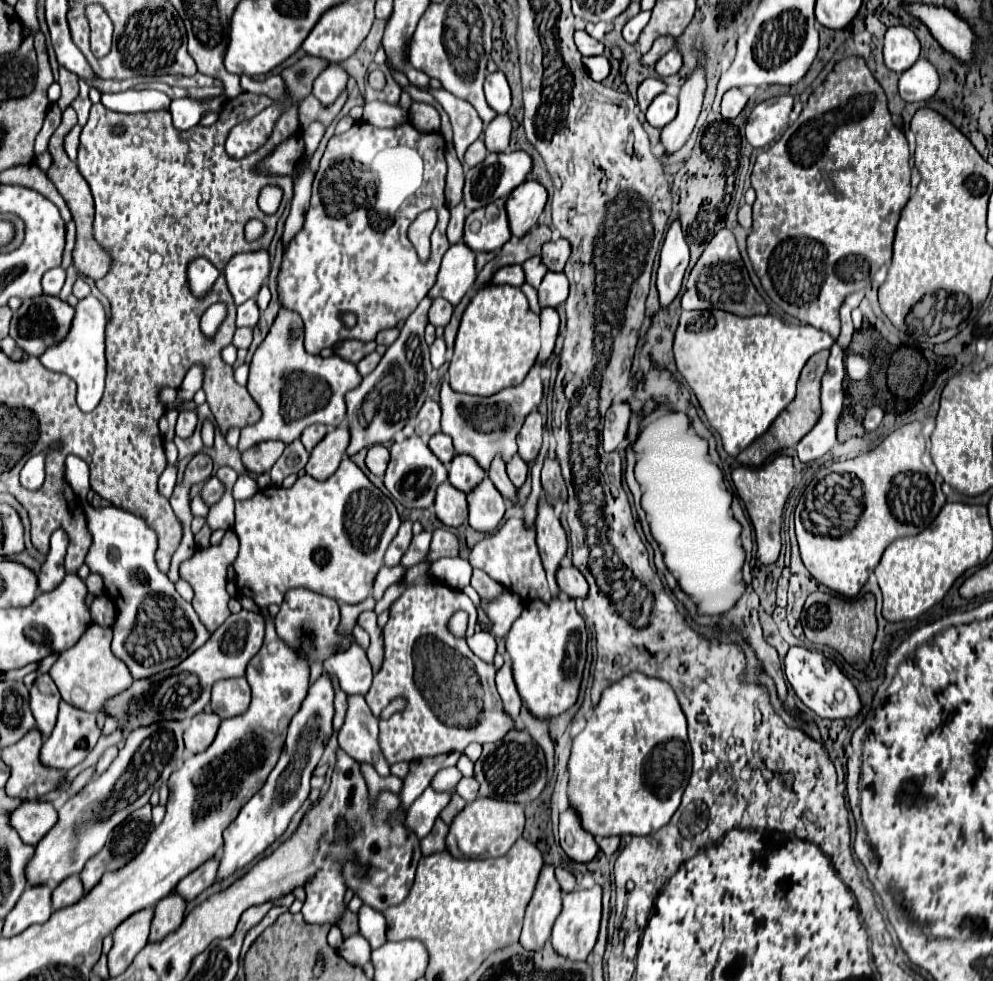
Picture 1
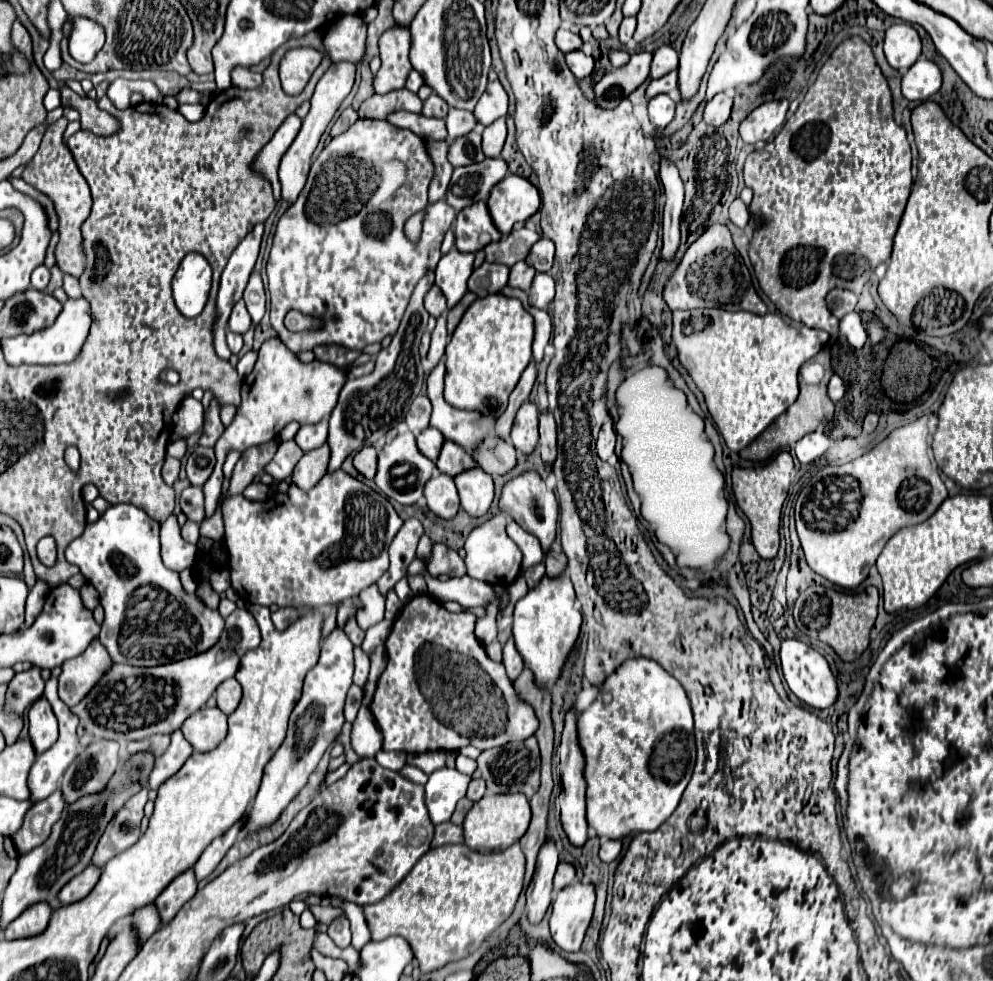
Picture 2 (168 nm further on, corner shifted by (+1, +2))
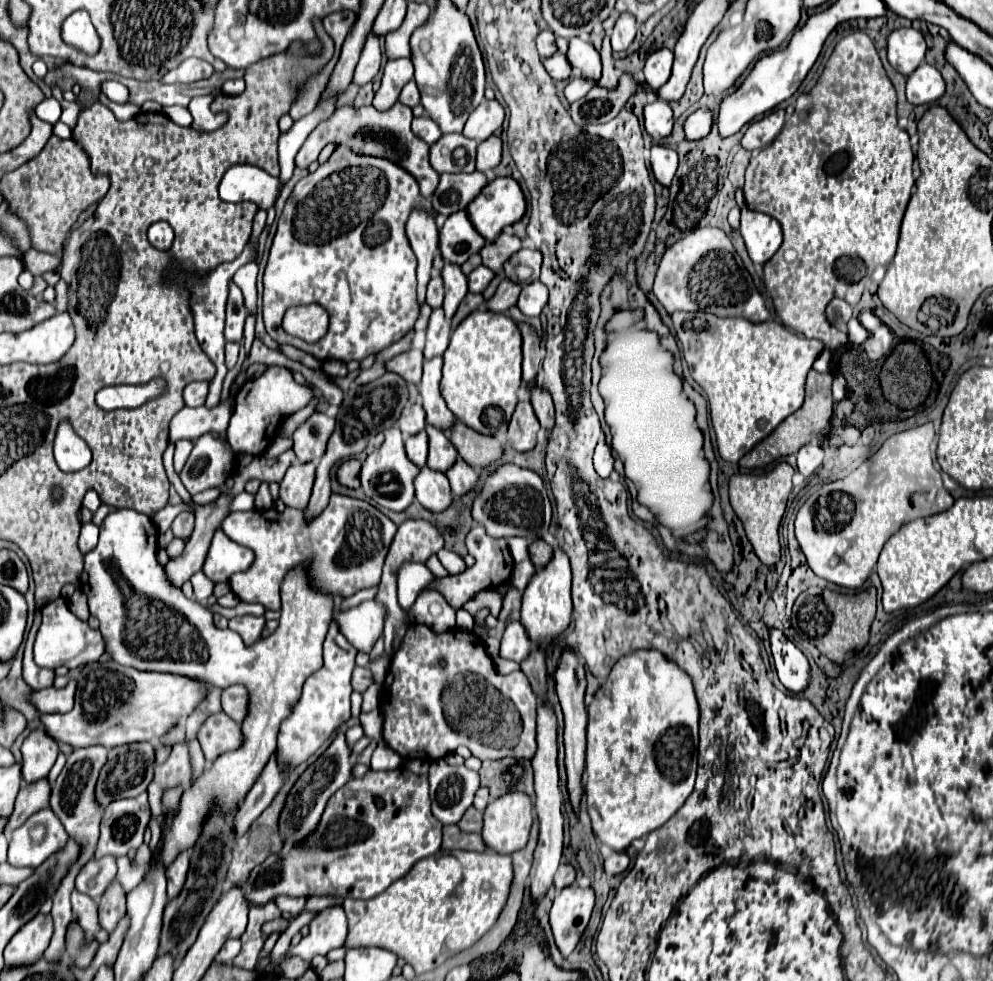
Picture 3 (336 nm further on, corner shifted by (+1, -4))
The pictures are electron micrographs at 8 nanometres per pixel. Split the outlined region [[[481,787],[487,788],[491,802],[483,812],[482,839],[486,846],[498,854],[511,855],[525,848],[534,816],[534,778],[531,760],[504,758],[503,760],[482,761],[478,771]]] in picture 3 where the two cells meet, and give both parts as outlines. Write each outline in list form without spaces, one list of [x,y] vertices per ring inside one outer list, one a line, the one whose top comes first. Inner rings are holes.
[[[510,757],[485,760],[478,774],[481,787],[487,788],[491,801],[515,791],[535,797],[531,760]]]
[[[519,791],[510,792],[489,802],[483,812],[482,839],[486,846],[493,852],[511,855],[513,852],[525,848],[529,840],[531,827],[535,822],[534,798]]]

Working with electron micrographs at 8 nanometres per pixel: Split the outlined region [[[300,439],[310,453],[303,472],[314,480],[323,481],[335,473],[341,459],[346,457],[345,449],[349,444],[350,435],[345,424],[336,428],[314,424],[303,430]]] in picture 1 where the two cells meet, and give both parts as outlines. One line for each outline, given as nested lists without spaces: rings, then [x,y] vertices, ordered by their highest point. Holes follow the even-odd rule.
[[[314,424],[308,426],[306,430],[303,430],[300,439],[305,449],[307,449],[307,452],[312,452],[313,448],[325,438],[328,430],[329,427],[324,424]]]
[[[342,424],[336,428],[329,428],[325,438],[319,442],[305,465],[304,473],[314,480],[327,480],[339,467],[341,459],[346,457],[345,449],[349,444],[348,426]]]

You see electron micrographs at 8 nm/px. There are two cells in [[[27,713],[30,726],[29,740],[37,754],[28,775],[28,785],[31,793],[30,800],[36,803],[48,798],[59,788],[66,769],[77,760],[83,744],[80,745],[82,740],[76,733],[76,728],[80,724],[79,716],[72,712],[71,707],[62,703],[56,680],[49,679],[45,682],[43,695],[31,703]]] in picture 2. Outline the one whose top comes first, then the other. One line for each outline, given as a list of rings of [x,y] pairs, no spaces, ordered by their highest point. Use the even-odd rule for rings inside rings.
[[[49,679],[45,682],[44,697],[50,702],[52,711],[54,712],[57,724],[59,726],[58,739],[54,741],[53,747],[47,748],[44,752],[37,755],[36,761],[34,762],[30,774],[28,775],[28,785],[30,787],[31,798],[35,803],[48,798],[57,790],[60,786],[60,781],[63,779],[66,769],[73,764],[74,760],[77,760],[77,756],[81,752],[83,744],[81,738],[76,733],[76,728],[79,727],[80,721],[79,716],[72,712],[71,707],[67,704],[63,704],[58,695],[57,681]]]
[[[44,695],[31,703],[27,713],[30,726],[29,740],[39,755],[47,748],[53,747],[54,741],[58,739],[59,726],[52,706]]]

